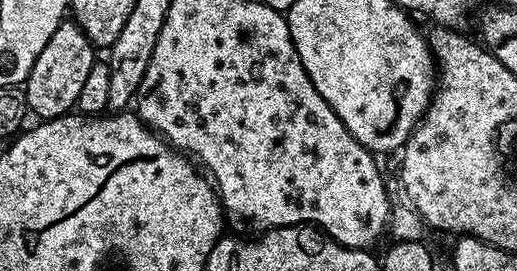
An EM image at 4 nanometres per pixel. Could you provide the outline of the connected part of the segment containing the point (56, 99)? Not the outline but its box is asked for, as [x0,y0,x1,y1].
[23,21,95,120]

